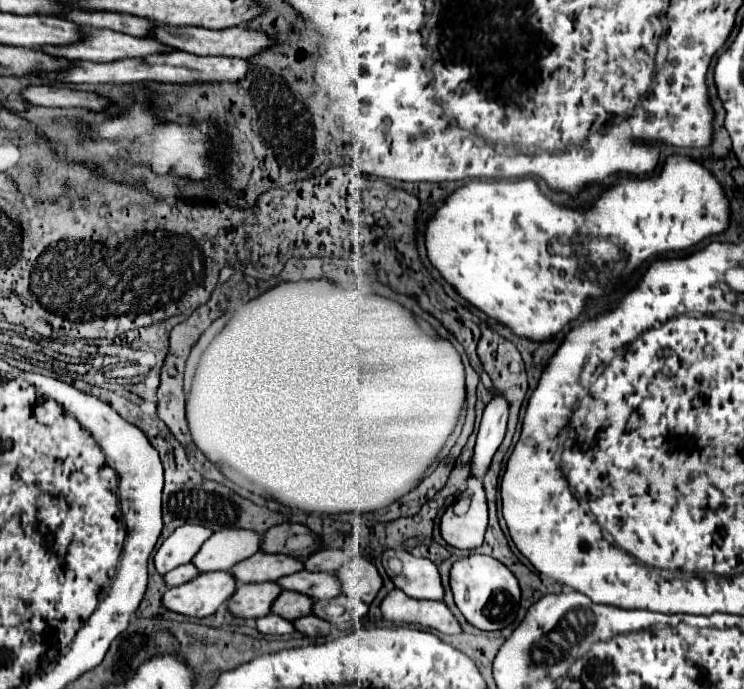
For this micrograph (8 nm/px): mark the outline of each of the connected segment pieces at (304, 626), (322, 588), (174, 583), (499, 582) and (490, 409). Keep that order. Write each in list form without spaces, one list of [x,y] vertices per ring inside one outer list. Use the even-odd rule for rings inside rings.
[[[308,615],[308,617],[302,617],[302,619],[296,619],[294,623],[294,629],[304,633],[304,635],[310,635],[310,637],[316,637],[316,635],[326,635],[330,633],[330,623],[314,617],[314,615]]]
[[[300,571],[294,575],[286,575],[284,579],[278,579],[278,587],[286,589],[286,591],[298,591],[302,595],[310,595],[314,601],[332,599],[340,593],[338,579],[332,573]]]
[[[186,563],[186,565],[180,565],[180,567],[172,569],[170,573],[166,573],[164,583],[166,583],[166,587],[178,587],[196,575],[198,575],[198,569],[192,563]]]
[[[468,555],[458,559],[450,569],[450,589],[454,603],[470,625],[482,631],[498,631],[508,627],[520,607],[520,587],[516,577],[494,557]]]
[[[494,395],[484,409],[476,447],[474,447],[474,461],[472,461],[472,473],[476,477],[484,477],[492,461],[492,455],[504,441],[506,425],[508,425],[508,409],[510,403],[506,403],[504,395]]]

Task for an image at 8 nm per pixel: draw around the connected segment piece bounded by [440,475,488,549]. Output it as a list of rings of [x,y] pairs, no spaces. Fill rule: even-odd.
[[[470,475],[466,493],[472,495],[470,509],[466,511],[466,515],[456,515],[452,509],[446,509],[440,523],[444,541],[456,549],[480,547],[488,527],[488,503],[482,479],[474,479]]]

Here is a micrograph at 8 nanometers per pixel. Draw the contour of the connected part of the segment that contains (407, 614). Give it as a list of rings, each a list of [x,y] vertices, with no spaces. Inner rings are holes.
[[[392,589],[380,605],[382,613],[390,621],[402,621],[412,625],[422,625],[436,629],[440,633],[456,635],[460,633],[460,625],[450,613],[450,609],[442,601],[418,601],[404,595],[400,589]]]

